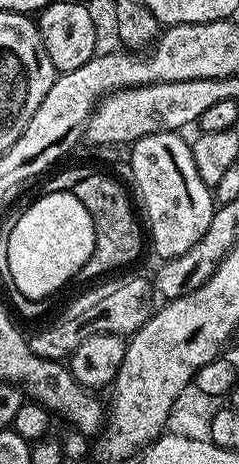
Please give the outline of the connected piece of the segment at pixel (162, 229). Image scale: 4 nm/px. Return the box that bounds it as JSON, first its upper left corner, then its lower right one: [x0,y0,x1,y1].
[129,131,216,261]

